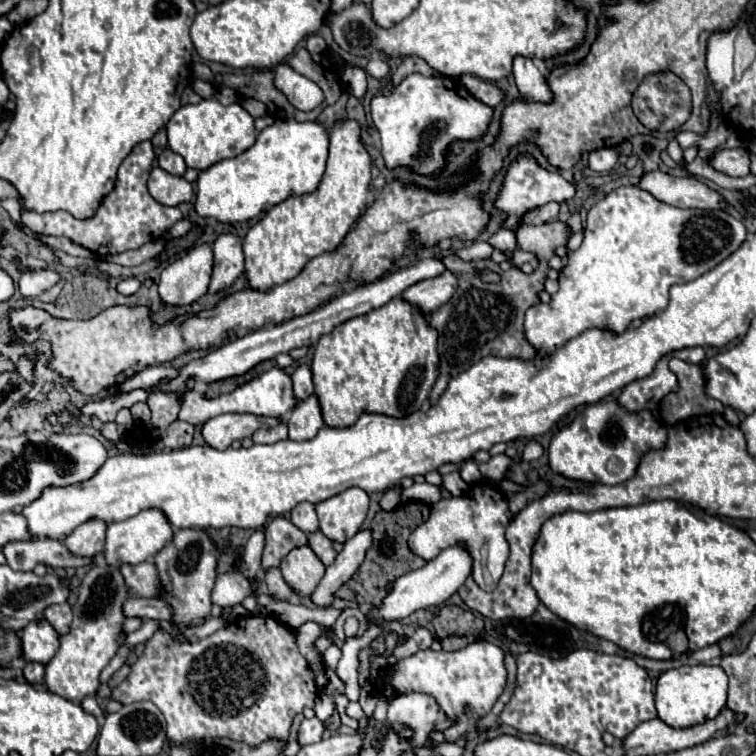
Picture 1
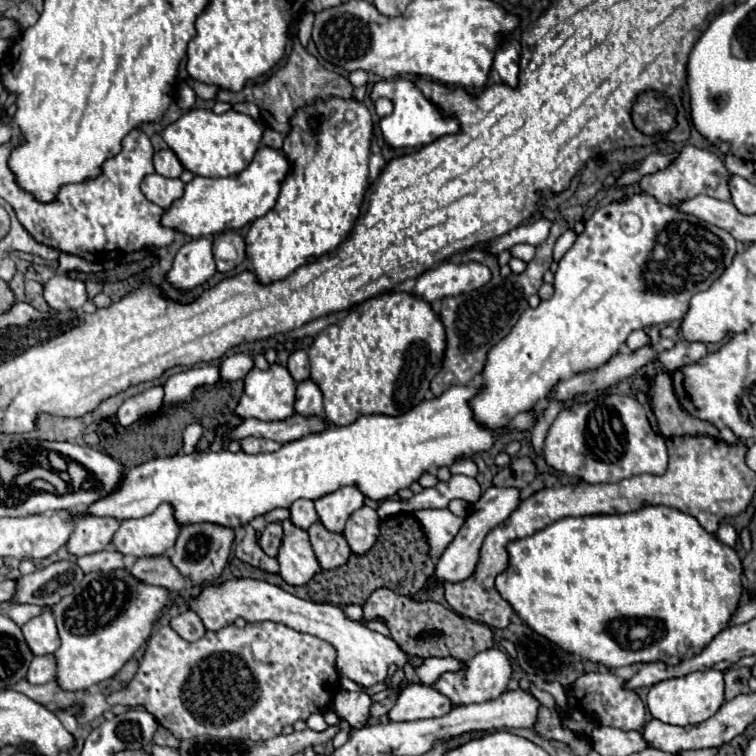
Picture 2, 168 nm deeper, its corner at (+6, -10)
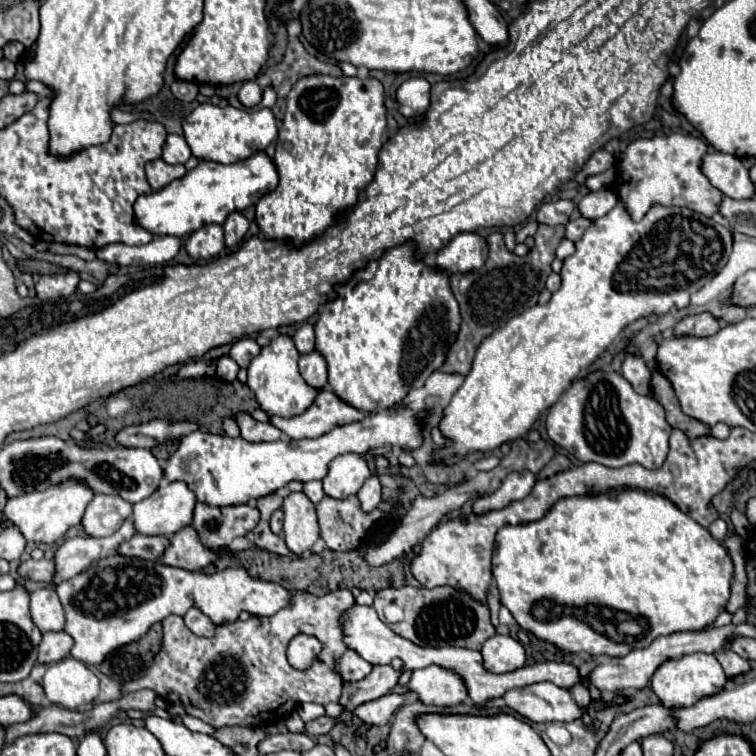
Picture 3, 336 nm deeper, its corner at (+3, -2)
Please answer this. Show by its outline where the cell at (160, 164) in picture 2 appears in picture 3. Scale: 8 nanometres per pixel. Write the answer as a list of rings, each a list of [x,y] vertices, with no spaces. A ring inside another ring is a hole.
[[[169,135],[163,147],[163,161],[167,163],[187,163],[191,149],[181,135]]]

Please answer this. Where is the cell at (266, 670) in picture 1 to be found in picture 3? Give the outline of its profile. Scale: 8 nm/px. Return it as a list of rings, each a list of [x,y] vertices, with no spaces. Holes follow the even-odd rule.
[[[335,589],[323,597],[317,597],[307,591],[293,591],[289,605],[279,613],[275,613],[273,617],[251,615],[247,621],[233,621],[233,623],[219,625],[215,631],[215,637],[211,639],[197,637],[195,633],[191,633],[183,623],[183,617],[169,615],[167,619],[163,619],[163,649],[157,653],[157,657],[153,659],[153,665],[141,679],[123,685],[123,693],[131,693],[143,687],[153,689],[163,699],[167,699],[169,693],[177,693],[177,697],[183,701],[185,711],[189,715],[203,719],[215,729],[231,727],[231,725],[253,727],[253,725],[259,725],[259,721],[281,719],[289,715],[293,709],[297,709],[299,703],[307,703],[307,701],[319,703],[319,705],[339,701],[343,681],[333,671],[333,667],[335,667],[335,661],[347,649],[347,645],[343,643],[343,631],[341,631],[339,619],[353,605],[355,605],[355,597],[351,589]],[[297,633],[315,635],[323,643],[323,653],[319,655],[319,661],[313,663],[313,667],[307,671],[297,671],[287,663],[285,651],[289,641]]]

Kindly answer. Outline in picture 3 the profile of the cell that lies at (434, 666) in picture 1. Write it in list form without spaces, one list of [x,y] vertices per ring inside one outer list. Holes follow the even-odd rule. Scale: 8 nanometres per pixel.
[[[493,635],[483,645],[485,669],[491,673],[509,673],[525,665],[523,645],[509,635]]]

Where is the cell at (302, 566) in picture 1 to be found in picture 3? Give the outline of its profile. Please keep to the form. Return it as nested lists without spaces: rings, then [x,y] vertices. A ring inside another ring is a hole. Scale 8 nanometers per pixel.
[[[291,491],[283,499],[283,511],[285,511],[285,525],[283,525],[285,543],[289,551],[301,555],[319,537],[315,505],[307,499],[307,495],[303,495],[303,491],[299,493]]]

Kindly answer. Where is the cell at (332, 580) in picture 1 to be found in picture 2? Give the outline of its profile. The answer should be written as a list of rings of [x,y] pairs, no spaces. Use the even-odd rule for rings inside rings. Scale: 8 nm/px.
[[[360,507],[360,511],[354,511],[350,515],[344,529],[344,537],[354,555],[366,555],[372,549],[378,539],[378,525],[380,517],[370,507]]]

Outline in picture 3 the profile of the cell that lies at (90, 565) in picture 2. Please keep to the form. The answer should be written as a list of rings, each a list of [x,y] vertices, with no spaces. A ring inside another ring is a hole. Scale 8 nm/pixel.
[[[135,533],[129,541],[121,543],[117,553],[127,555],[127,557],[157,561],[157,559],[161,559],[163,551],[167,549],[167,543],[171,543],[171,539],[163,537],[163,535],[139,535],[139,533]]]

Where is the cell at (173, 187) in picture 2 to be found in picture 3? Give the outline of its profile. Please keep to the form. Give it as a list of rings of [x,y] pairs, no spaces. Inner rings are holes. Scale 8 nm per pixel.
[[[155,159],[155,161],[149,161],[145,165],[145,173],[147,173],[147,181],[151,185],[153,191],[159,191],[163,189],[165,185],[169,185],[171,181],[179,179],[185,175],[185,165],[169,165],[165,163],[163,159]]]

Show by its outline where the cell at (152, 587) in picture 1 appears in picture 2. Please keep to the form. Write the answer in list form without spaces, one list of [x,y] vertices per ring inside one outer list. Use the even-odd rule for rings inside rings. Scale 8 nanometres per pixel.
[[[164,555],[162,557],[136,559],[128,571],[136,579],[140,579],[142,583],[164,587],[174,595],[178,595],[186,587],[186,579],[176,571],[176,567]]]

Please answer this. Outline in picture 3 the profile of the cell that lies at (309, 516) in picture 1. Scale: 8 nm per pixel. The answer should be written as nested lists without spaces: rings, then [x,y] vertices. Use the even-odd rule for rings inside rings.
[[[311,481],[311,483],[305,483],[305,487],[303,487],[303,493],[317,505],[323,497],[325,497],[325,493],[323,493],[323,485],[321,485],[321,481]]]

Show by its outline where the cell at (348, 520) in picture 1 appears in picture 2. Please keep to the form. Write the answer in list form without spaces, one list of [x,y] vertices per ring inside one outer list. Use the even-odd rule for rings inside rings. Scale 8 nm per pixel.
[[[342,487],[316,499],[316,513],[328,531],[344,531],[348,517],[364,505],[364,495],[356,487]]]

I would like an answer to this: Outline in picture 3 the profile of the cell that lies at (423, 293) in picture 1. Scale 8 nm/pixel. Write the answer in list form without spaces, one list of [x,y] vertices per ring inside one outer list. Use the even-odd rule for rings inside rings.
[[[459,233],[439,253],[435,265],[449,273],[465,273],[483,267],[489,253],[487,239],[479,233]]]

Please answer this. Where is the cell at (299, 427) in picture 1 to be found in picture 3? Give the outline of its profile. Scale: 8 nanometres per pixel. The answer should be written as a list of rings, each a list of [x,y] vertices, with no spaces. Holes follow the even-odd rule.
[[[313,349],[307,355],[301,355],[299,369],[301,369],[303,379],[309,385],[313,385],[317,389],[325,389],[327,387],[327,363],[325,363],[323,355],[317,349]]]

